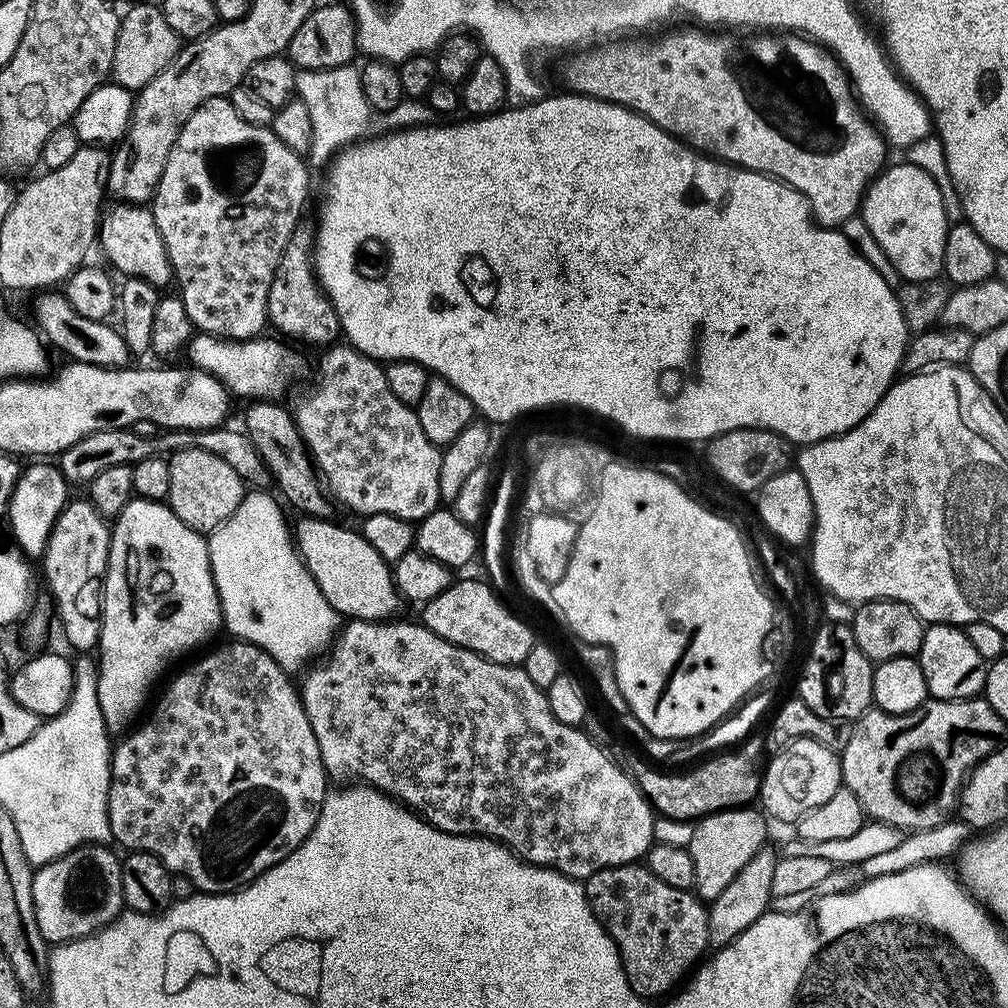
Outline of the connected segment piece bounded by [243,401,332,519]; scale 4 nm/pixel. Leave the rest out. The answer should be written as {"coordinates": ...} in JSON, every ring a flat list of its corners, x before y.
{"coordinates":[[253,401,249,403,244,416,244,431,254,442,263,464,268,468,269,477,277,484,279,495,301,515,327,519,330,515,329,497,322,491,319,477,308,455,304,440,296,428,295,417,291,411,284,410,275,401]]}

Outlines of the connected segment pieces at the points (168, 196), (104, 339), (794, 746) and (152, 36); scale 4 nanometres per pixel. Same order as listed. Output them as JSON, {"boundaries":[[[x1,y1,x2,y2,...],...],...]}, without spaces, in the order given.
{"boundaries":[[[215,96,194,114,182,126,182,134,178,134,178,142,170,150,170,158,166,158,166,170,162,170,162,178,156,187,156,194,150,201,152,217,158,226,158,234,162,234,162,242,166,246,166,254,172,263,174,284,177,284,180,301,186,306,186,314,190,314,190,322,197,333,206,336,217,336,223,340,254,340,268,324,266,314,266,297,270,294,270,282,274,282,274,270,278,270,278,258,282,258,282,250,286,250,286,242,290,234,301,223,300,211,304,208,304,199,308,196,309,165,301,153,290,150,278,134,272,132,271,127,263,128,254,122,246,122,246,118,238,115,234,110,231,99,226,96]],[[44,290,35,297,36,300,36,321,35,327,41,337,49,345,52,344,60,352,68,355,69,361,78,364,93,364,99,368,123,368,129,363,130,353,124,339,120,336,111,323,102,320,91,320,83,314,78,314,74,306,69,302,67,295,60,296,56,290]],[[810,738,789,740,773,756,776,757,767,761,758,797,759,807,773,821,776,819,788,826,795,825,796,821,810,814,814,806,830,802,830,798,834,798,834,794,842,787,840,757,834,750,822,746,822,742]],[[159,3,136,4,120,18,118,42,114,42,114,62,110,73,111,83,129,90,145,88,180,52,182,38,166,23]]]}

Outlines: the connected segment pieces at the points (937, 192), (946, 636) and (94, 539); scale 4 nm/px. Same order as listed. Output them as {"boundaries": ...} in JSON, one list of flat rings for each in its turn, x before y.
{"boundaries":[[[907,162,896,164,893,168,885,167,868,185,859,215,866,226,870,226,874,242,882,246,901,281,926,282,937,279,943,273,950,227,944,196,945,193,926,170,918,170,918,166]],[[933,624,925,627,920,655,922,674,926,678,928,695,934,700,971,700,984,691,984,679,988,676,986,662,970,643,963,627,951,624]],[[87,498,69,499,58,514,44,548,44,580,60,615,60,628,68,644,80,654,88,654,100,642,102,615,102,581,108,568,108,551,112,533,109,521]]]}

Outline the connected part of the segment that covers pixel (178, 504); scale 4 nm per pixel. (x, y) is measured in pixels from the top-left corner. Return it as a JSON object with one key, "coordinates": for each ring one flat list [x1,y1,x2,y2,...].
{"coordinates":[[191,448,171,453,168,460,170,466,170,490,167,505,176,517,195,532,210,534,218,526,238,510,246,495,246,481,238,478,222,458,214,454,206,454,206,450]]}

